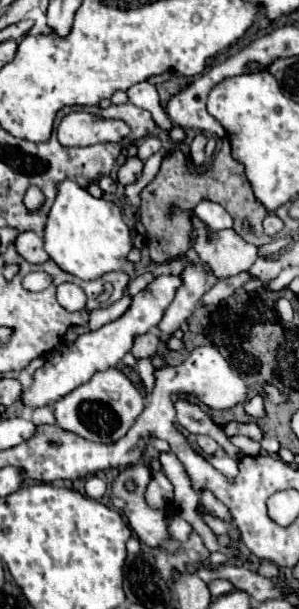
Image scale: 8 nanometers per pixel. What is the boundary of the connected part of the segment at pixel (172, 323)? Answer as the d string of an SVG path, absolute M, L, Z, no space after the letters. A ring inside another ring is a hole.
M188 263L180 275L182 285L176 291L176 297L172 301L172 305L166 309L158 329L160 329L160 339L166 341L178 327L182 321L186 321L196 303L202 299L202 295L206 293L206 267L204 265L192 265Z

